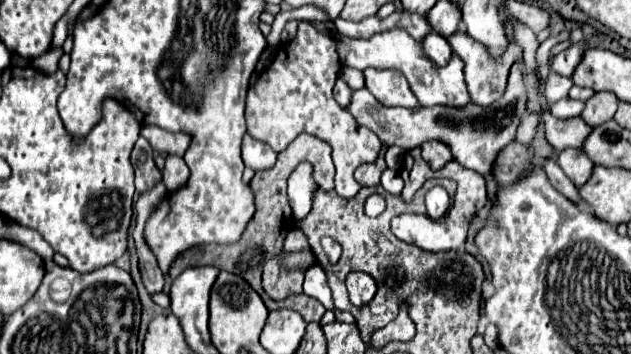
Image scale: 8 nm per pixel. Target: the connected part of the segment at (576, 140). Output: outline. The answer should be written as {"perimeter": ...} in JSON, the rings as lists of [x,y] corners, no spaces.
{"perimeter":[[[538,93],[538,101],[542,105],[542,123],[544,123],[544,133],[546,133],[548,143],[556,151],[564,151],[568,147],[582,147],[582,143],[592,127],[586,125],[580,117],[572,117],[572,119],[552,117],[552,113],[546,105],[546,97],[542,97],[542,93]]]}

